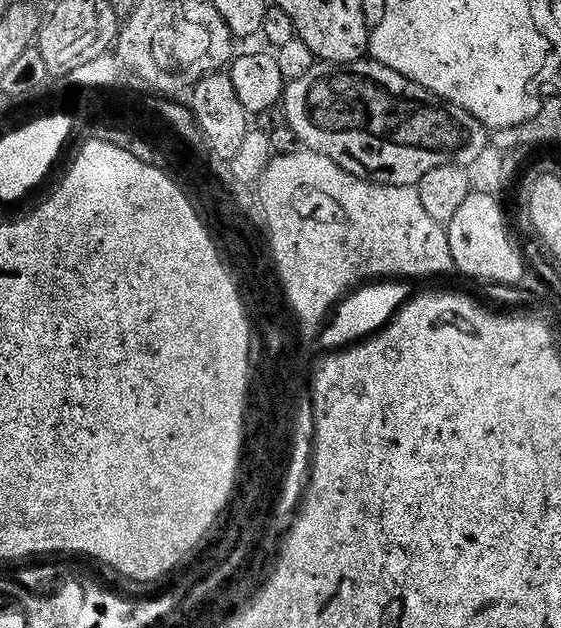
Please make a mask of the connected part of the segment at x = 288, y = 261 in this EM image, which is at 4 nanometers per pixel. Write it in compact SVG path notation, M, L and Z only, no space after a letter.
M300 149L290 155L278 154L271 161L271 170L265 179L265 207L269 207L269 219L273 219L273 245L276 248L277 259L280 260L281 272L284 274L285 283L288 283L289 295L293 304L300 311L304 320L311 324L317 323L319 317L326 312L335 299L345 299L354 289L368 284L370 281L389 281L396 277L401 281L414 281L425 279L428 275L441 275L444 271L454 270L453 250L449 244L449 232L443 226L442 220L436 219L429 212L427 205L421 199L421 192L417 187L385 187L382 183L371 183L368 179L361 179L351 172L345 171L325 155L312 149Z

